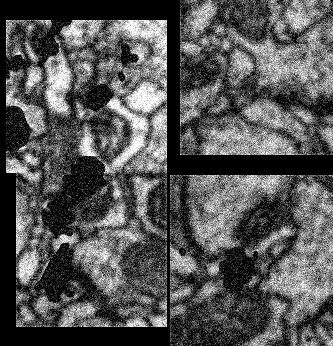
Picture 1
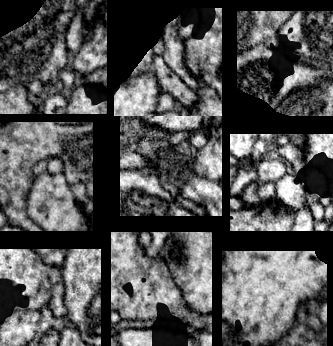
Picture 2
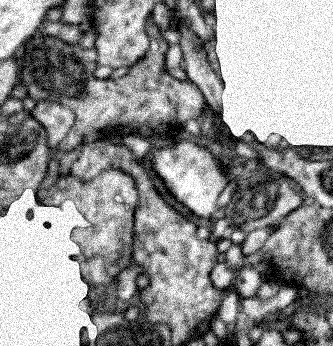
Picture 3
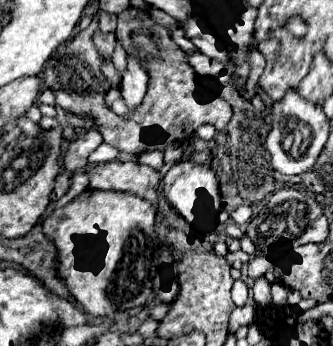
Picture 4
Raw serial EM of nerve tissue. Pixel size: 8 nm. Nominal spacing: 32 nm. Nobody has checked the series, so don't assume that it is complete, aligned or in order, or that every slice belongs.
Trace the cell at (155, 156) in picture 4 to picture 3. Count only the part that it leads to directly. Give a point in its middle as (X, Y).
(141, 147)

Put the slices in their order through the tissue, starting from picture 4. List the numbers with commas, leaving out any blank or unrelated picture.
4, 1, 2, 3

